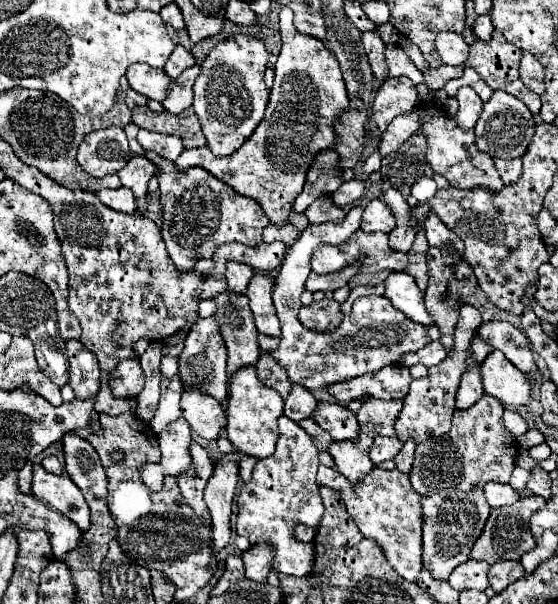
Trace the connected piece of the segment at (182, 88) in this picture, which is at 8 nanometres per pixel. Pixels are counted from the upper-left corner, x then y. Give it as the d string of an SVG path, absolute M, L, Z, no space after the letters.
M201 65L189 67L171 83L171 95L163 101L163 107L171 113L181 113L183 109L191 107L193 103L193 83L201 73Z

